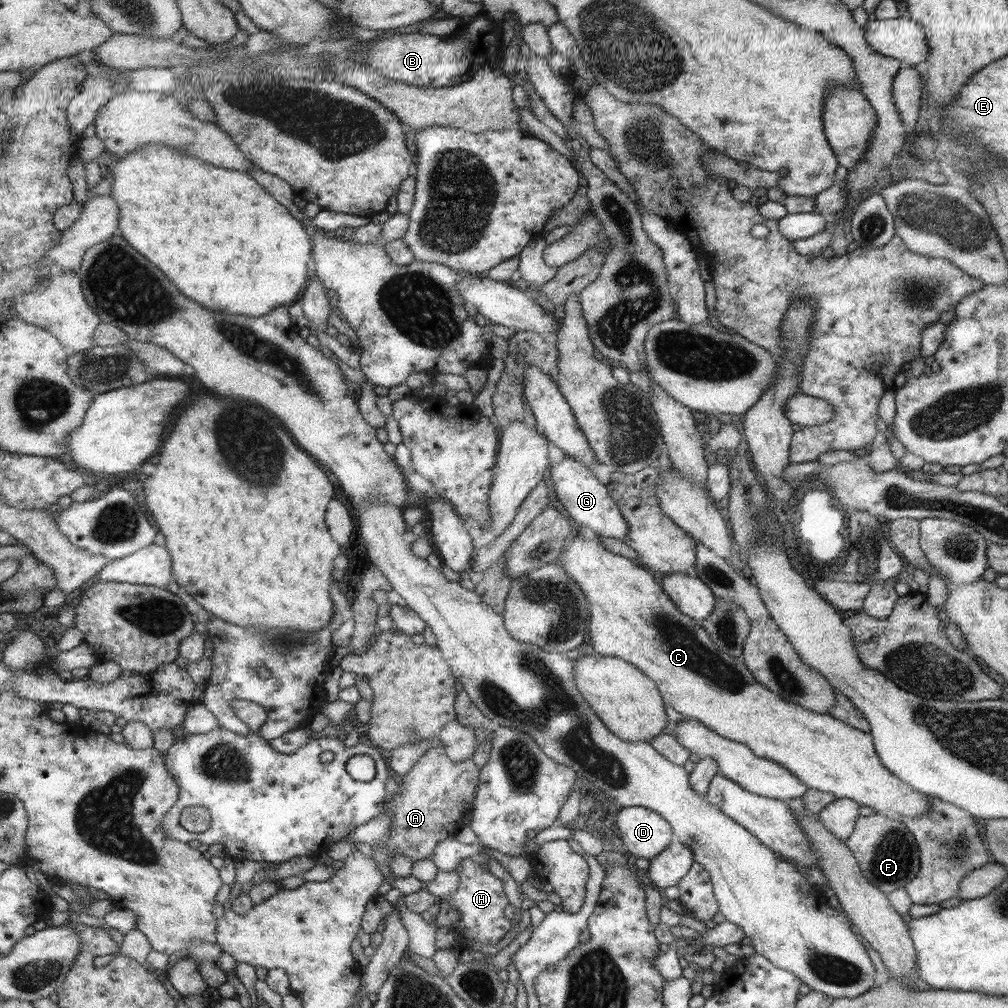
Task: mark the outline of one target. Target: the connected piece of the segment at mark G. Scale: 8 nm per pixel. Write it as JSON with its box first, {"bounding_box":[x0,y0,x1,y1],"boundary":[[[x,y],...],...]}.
{"bounding_box":[549,454,627,540],"boundary":[[[564,454],[560,462],[551,464],[549,480],[553,484],[553,492],[561,502],[563,510],[571,516],[580,531],[619,540],[626,537],[627,523],[622,517],[618,503],[610,497],[607,486],[599,483],[583,463],[575,460],[571,455]]]}

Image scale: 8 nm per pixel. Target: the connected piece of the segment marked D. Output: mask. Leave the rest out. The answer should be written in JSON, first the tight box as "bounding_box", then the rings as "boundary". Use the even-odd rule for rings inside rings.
{"bounding_box":[616,806,671,858],"boundary":[[[641,806],[622,807],[616,813],[619,842],[636,858],[657,857],[671,842],[669,823]]]}

